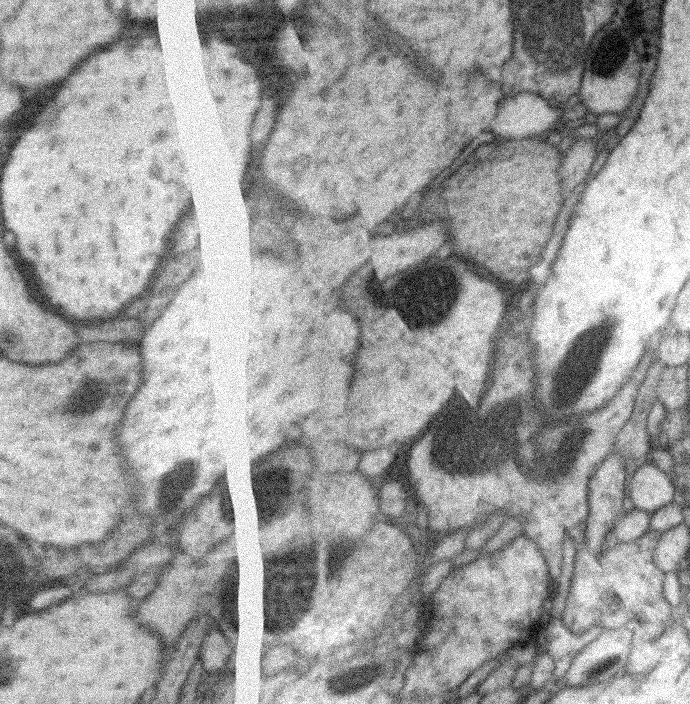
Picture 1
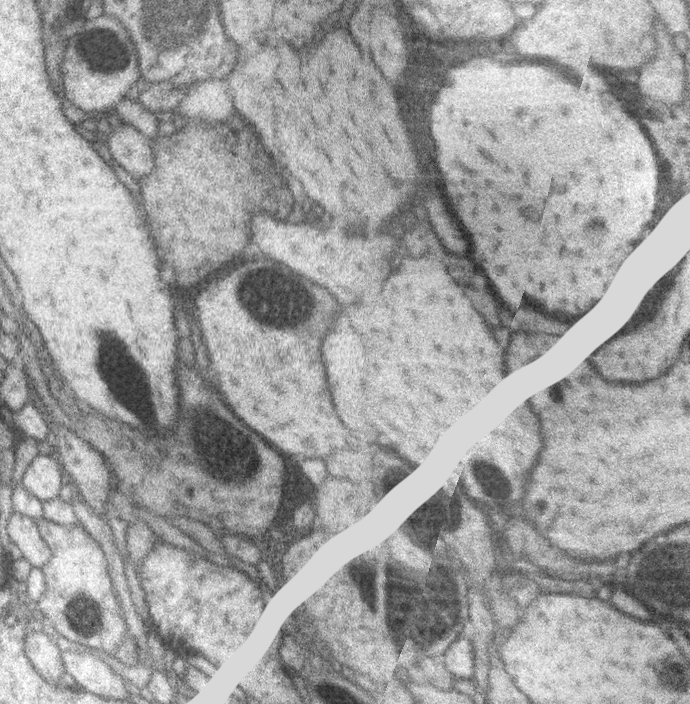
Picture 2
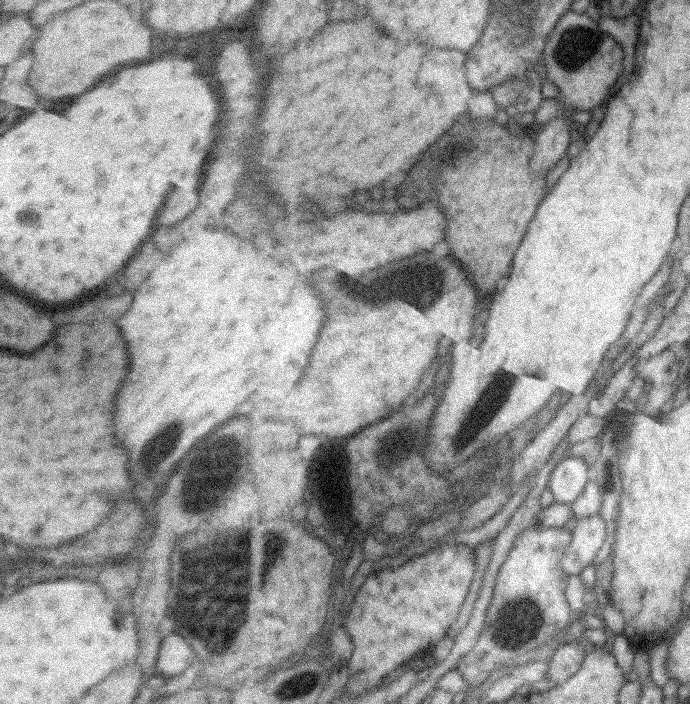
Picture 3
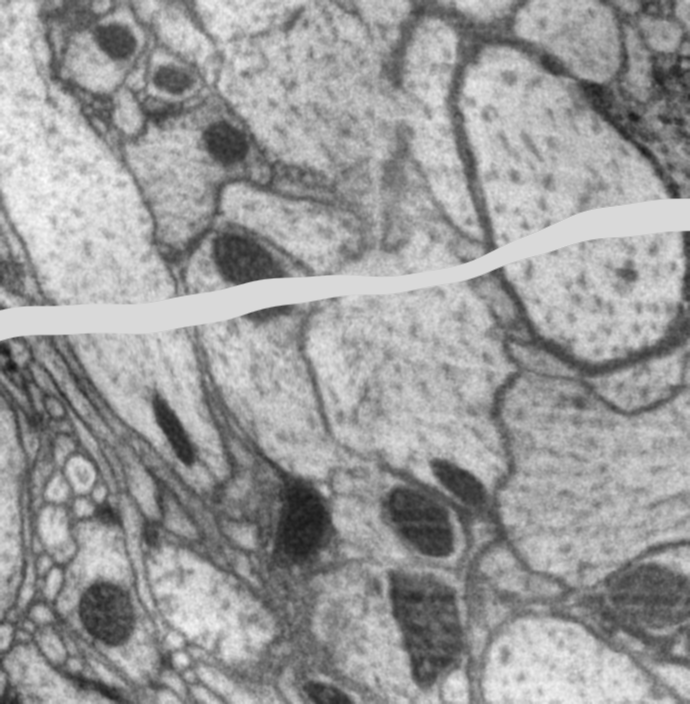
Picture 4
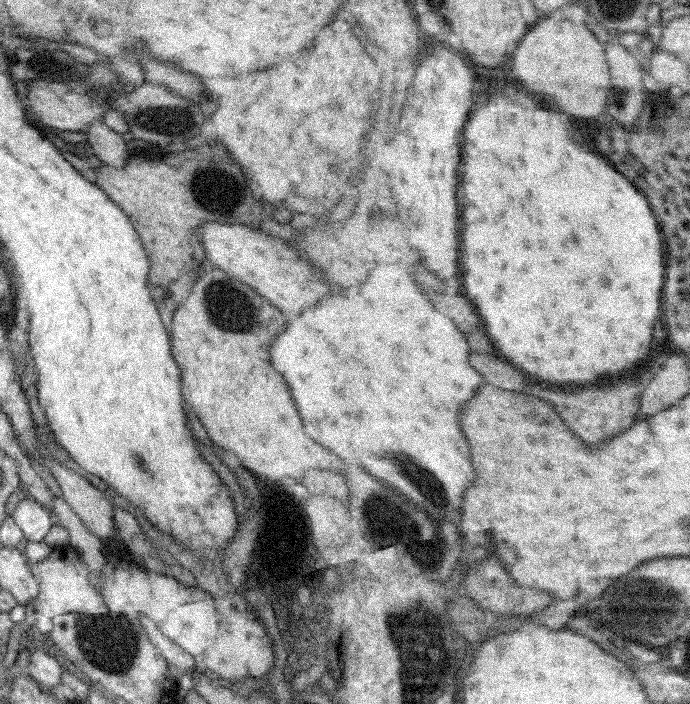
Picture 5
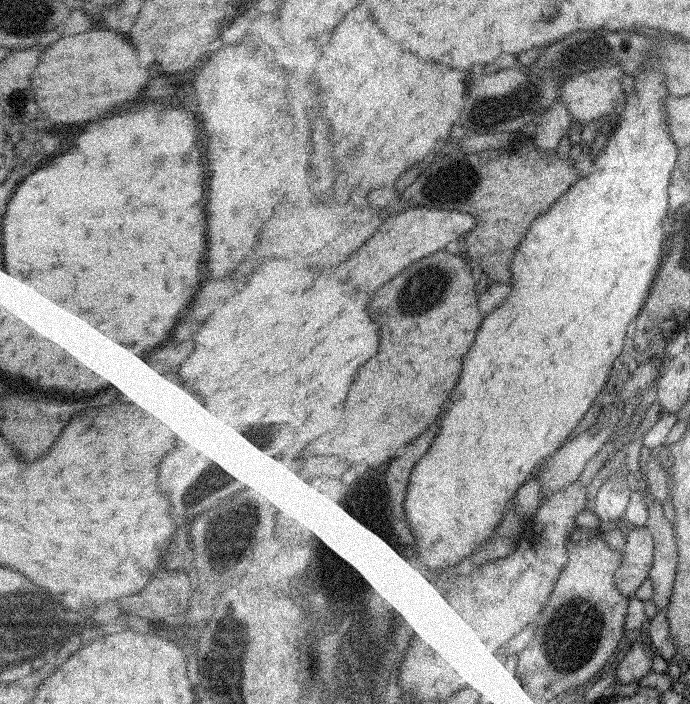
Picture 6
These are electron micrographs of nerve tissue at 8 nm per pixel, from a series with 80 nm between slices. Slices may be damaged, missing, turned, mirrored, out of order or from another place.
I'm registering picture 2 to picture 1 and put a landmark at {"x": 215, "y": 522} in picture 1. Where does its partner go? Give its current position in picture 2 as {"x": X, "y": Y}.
{"x": 465, "y": 528}

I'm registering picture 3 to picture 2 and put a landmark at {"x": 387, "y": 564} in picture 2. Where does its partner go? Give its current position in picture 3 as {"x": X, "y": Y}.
{"x": 250, "y": 531}

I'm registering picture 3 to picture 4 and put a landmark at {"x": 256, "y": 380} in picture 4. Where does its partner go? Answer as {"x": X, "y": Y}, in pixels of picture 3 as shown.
{"x": 384, "y": 352}

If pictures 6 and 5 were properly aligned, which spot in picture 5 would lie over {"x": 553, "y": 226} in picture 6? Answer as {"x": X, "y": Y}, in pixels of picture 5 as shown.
{"x": 108, "y": 220}

